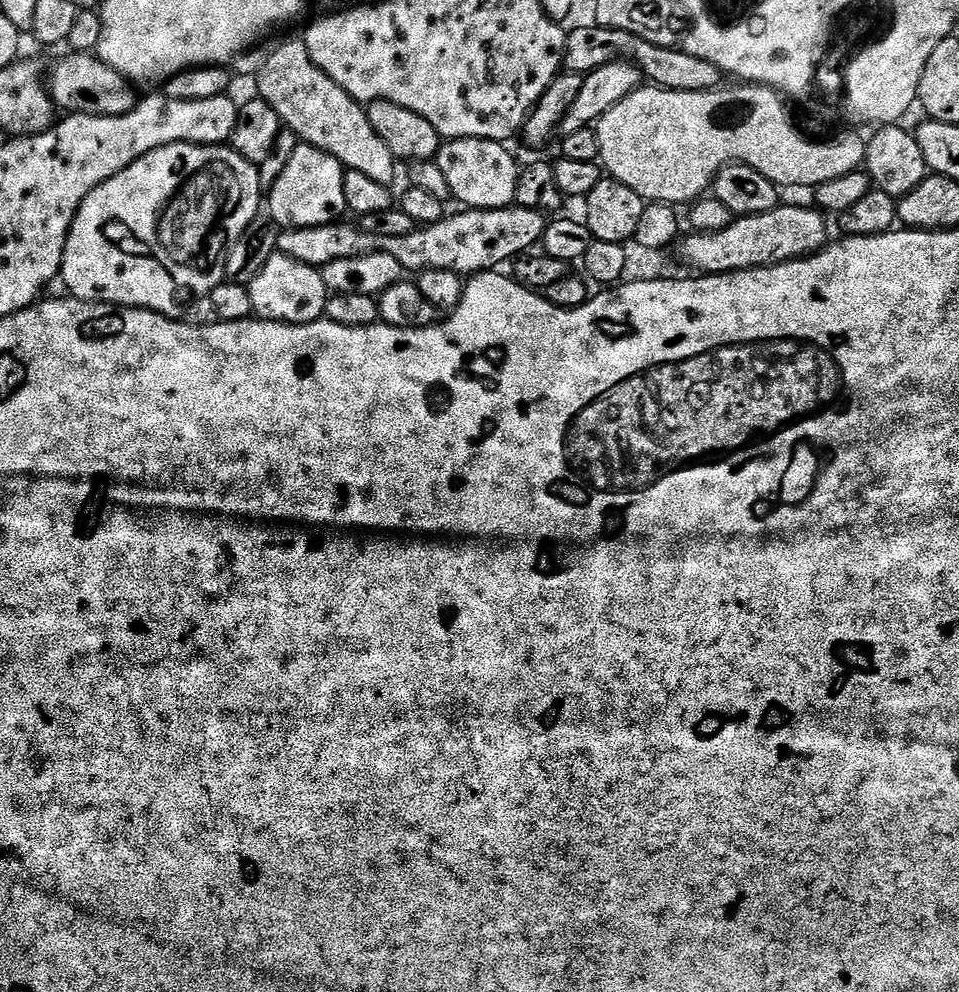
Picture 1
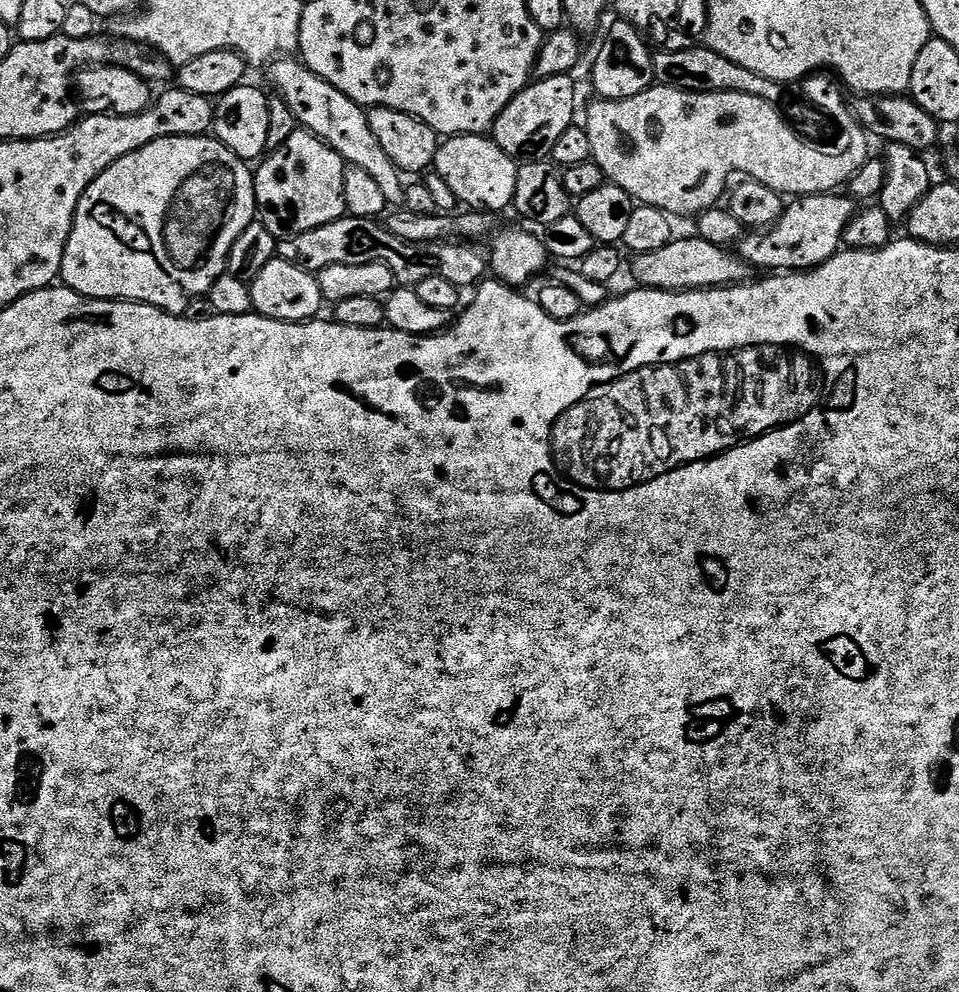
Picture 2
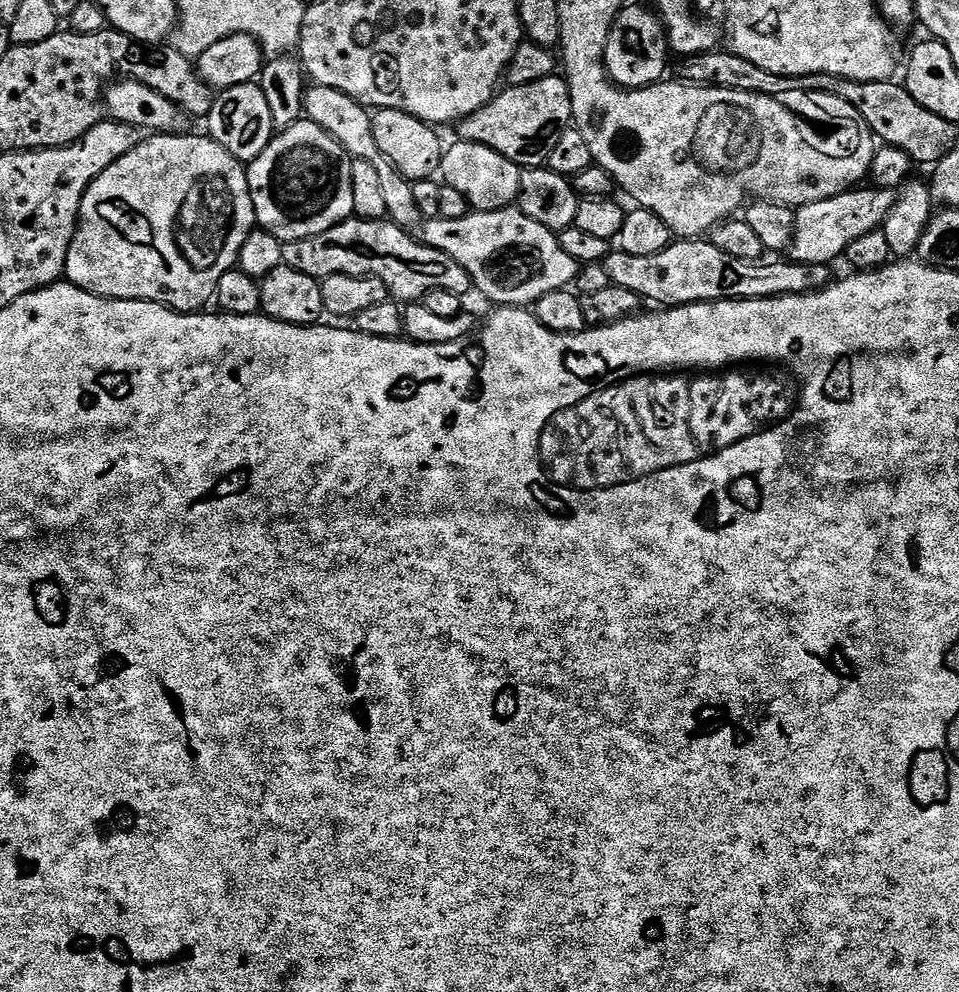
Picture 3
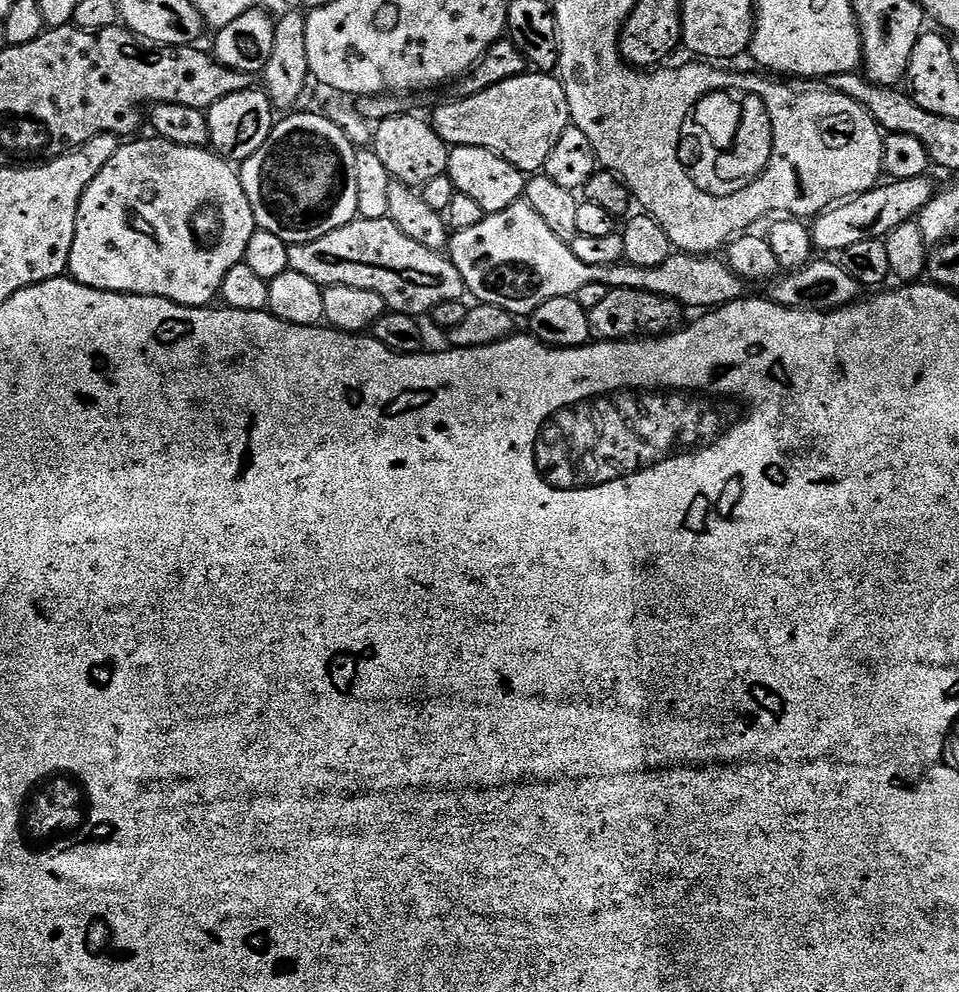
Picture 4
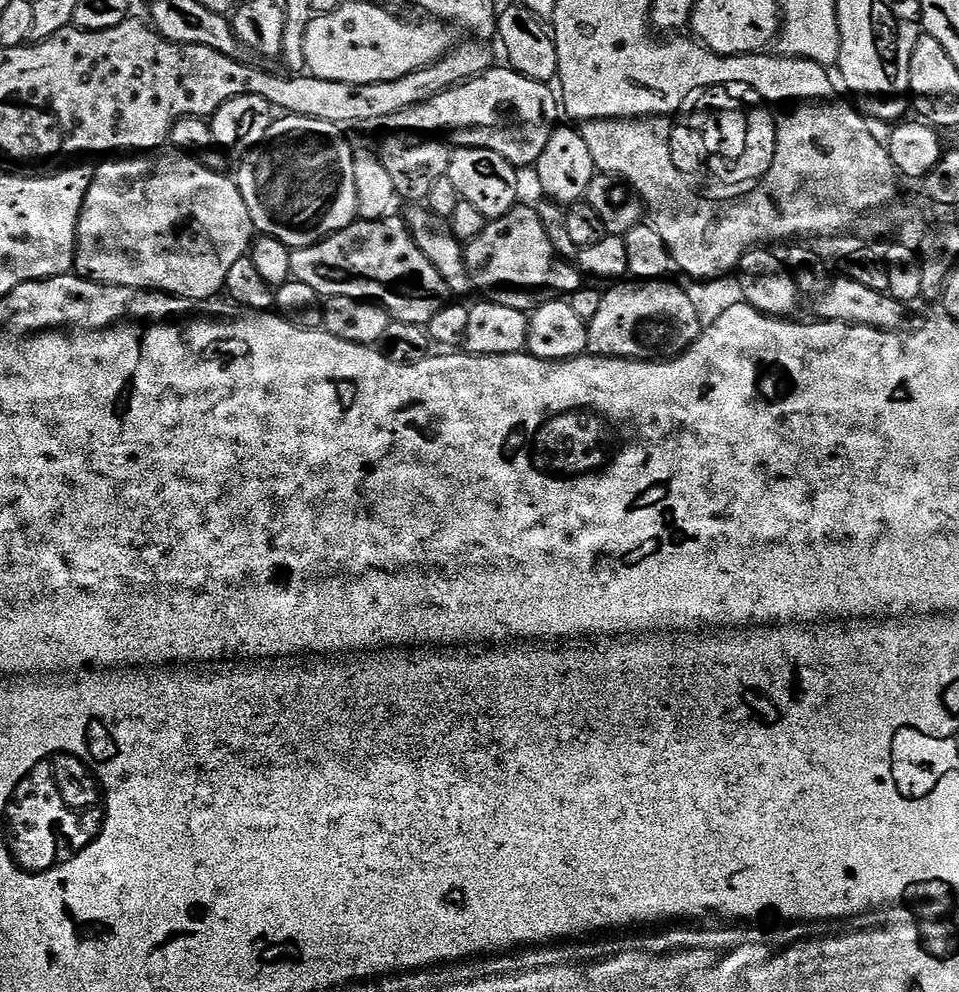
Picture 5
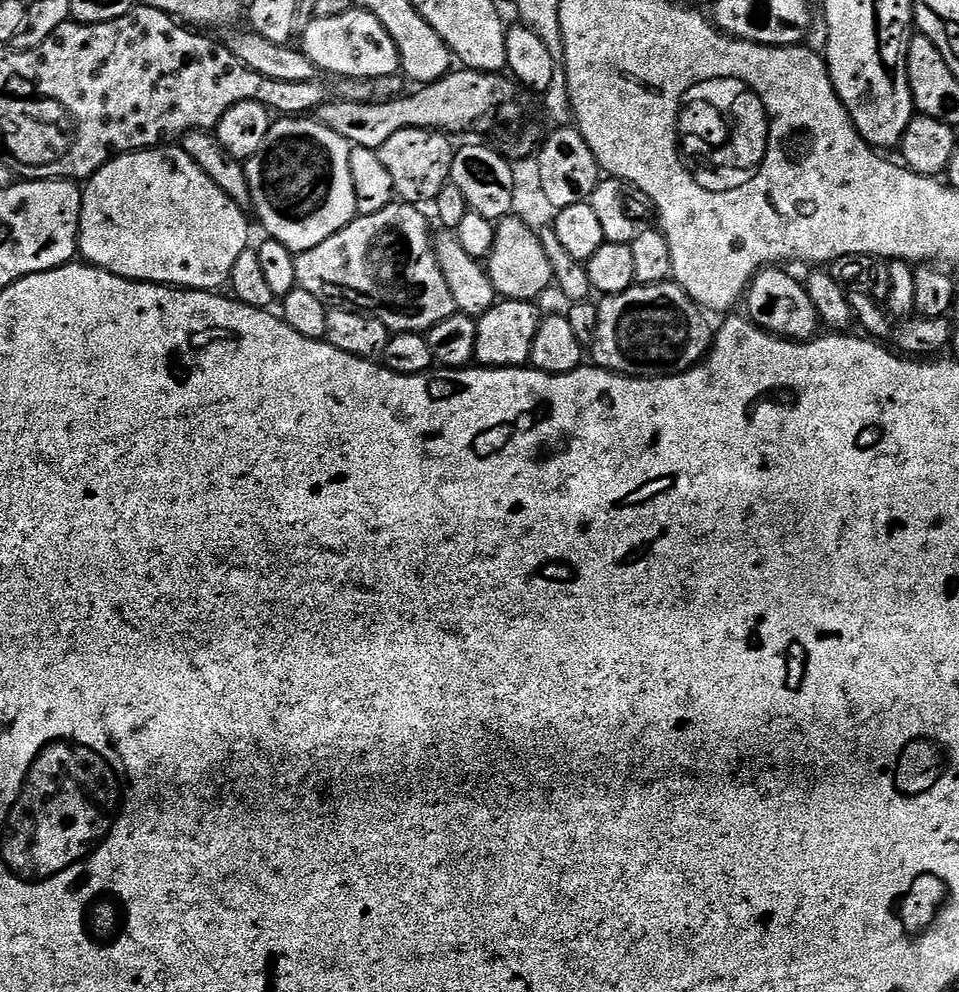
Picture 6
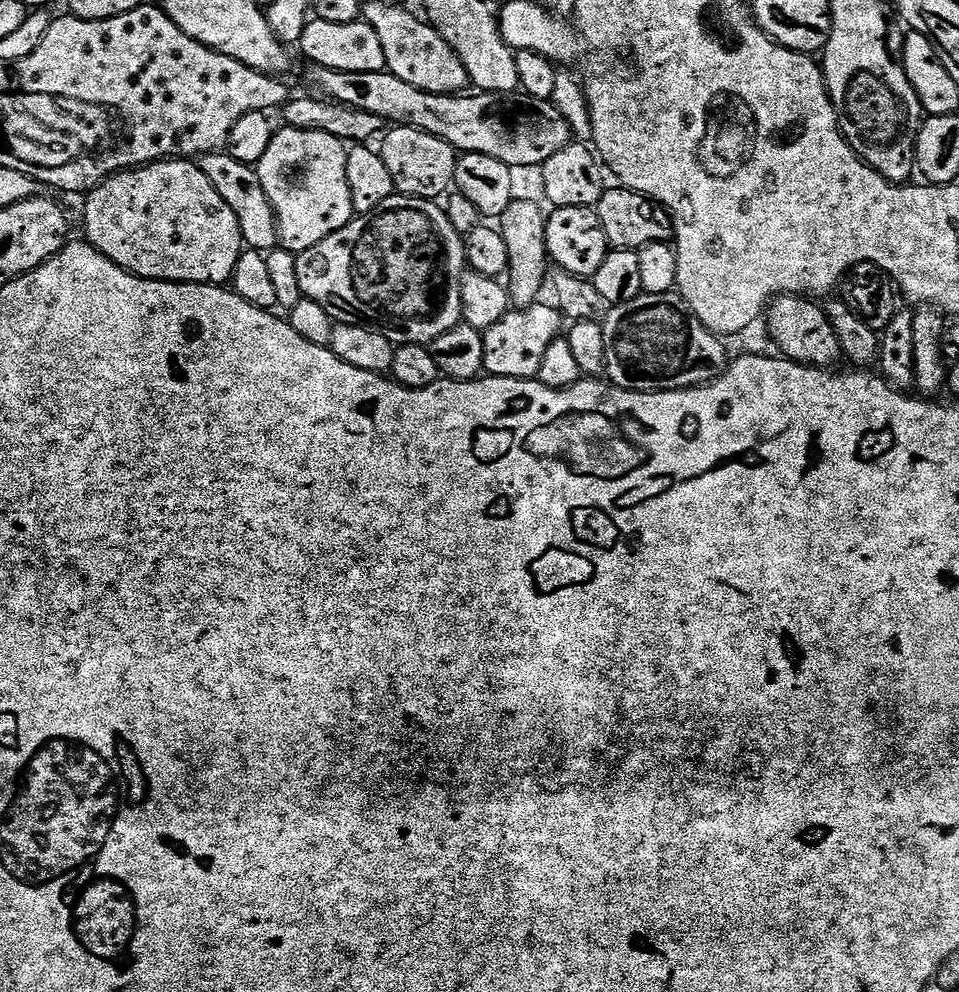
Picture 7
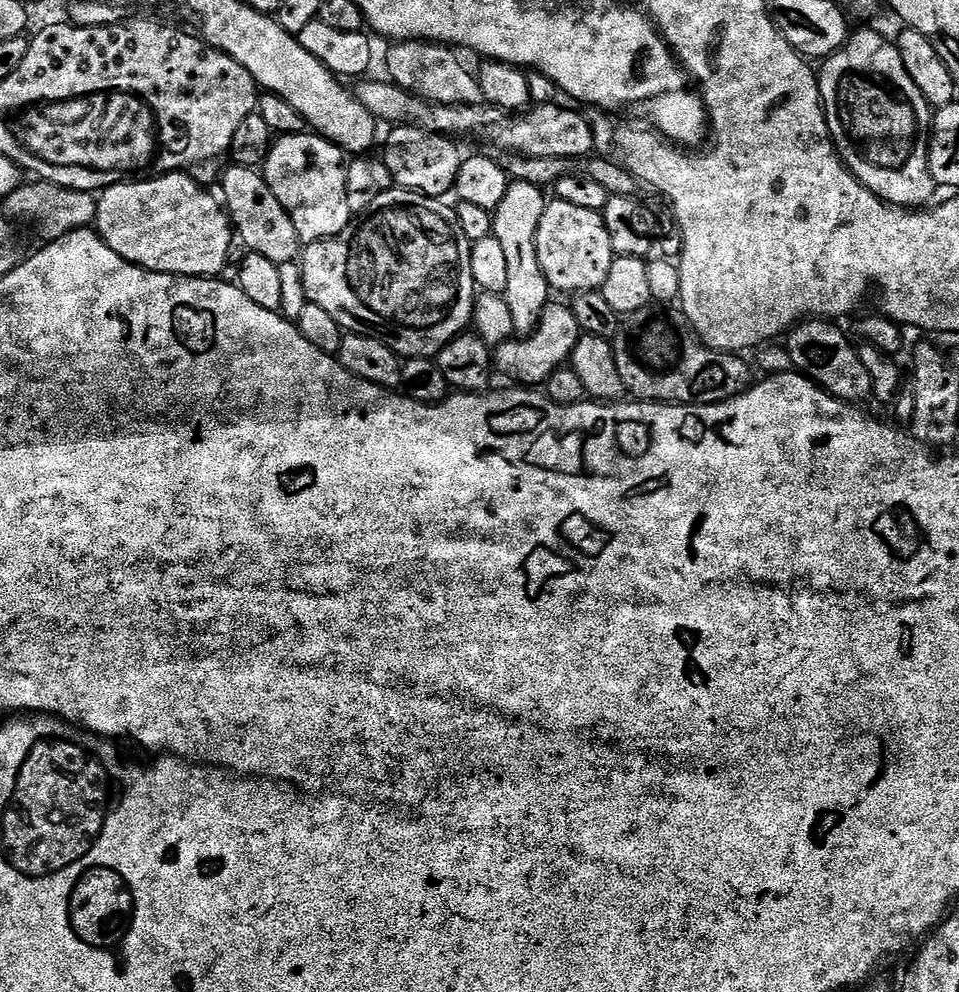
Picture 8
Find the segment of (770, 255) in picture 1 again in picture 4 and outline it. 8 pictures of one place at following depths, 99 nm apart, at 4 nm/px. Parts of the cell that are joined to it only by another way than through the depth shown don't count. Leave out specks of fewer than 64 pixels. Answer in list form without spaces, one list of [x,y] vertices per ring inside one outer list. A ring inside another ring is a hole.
[[[925,174],[918,178],[881,182],[869,192],[861,192],[858,196],[833,204],[811,221],[813,245],[819,251],[820,248],[824,251],[821,253],[839,254],[850,246],[858,246],[858,242],[886,237],[898,226],[915,221],[922,206],[926,206],[926,202],[930,202],[930,198],[934,198],[938,191],[938,184],[930,177]]]

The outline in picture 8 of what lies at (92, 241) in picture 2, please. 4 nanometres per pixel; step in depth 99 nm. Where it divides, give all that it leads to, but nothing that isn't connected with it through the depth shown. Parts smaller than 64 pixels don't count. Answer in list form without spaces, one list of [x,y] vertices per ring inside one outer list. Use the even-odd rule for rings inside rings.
[[[168,172],[165,176],[153,176],[130,180],[103,189],[99,193],[95,231],[122,258],[137,264],[148,272],[165,272],[171,276],[203,276],[216,278],[228,264],[228,255],[234,244],[234,229],[227,211],[219,199],[211,196],[209,189],[190,178],[184,172]]]

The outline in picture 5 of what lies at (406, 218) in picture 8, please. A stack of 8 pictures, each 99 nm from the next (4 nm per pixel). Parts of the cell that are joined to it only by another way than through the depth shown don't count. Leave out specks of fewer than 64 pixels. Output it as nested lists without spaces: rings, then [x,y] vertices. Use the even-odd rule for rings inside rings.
[[[400,218],[357,219],[349,228],[335,232],[333,236],[327,236],[317,244],[295,249],[290,258],[290,270],[293,280],[306,282],[306,286],[312,287],[321,298],[345,296],[355,300],[367,300],[385,308],[392,315],[393,321],[402,324],[426,326],[430,318],[438,314],[438,310],[450,303],[448,283],[442,278],[442,274],[438,274],[438,270],[434,270],[434,266],[430,266],[430,258],[426,258],[426,254],[418,250],[414,238],[408,233],[408,225]]]

